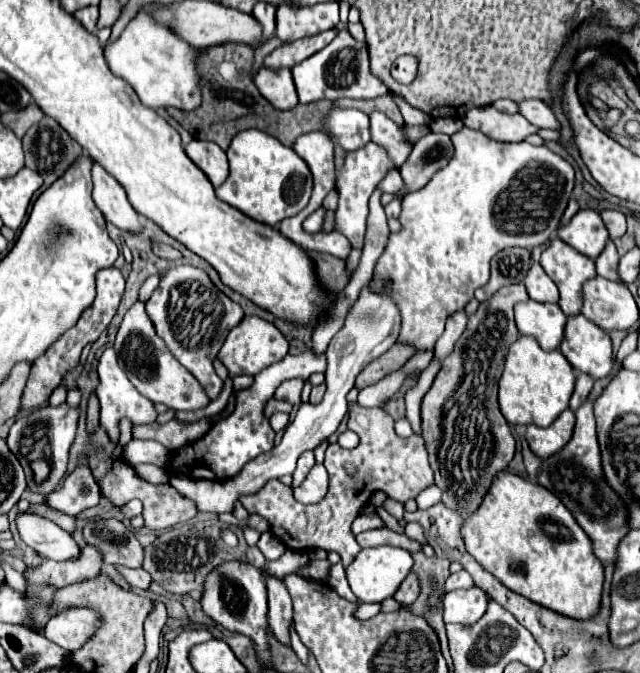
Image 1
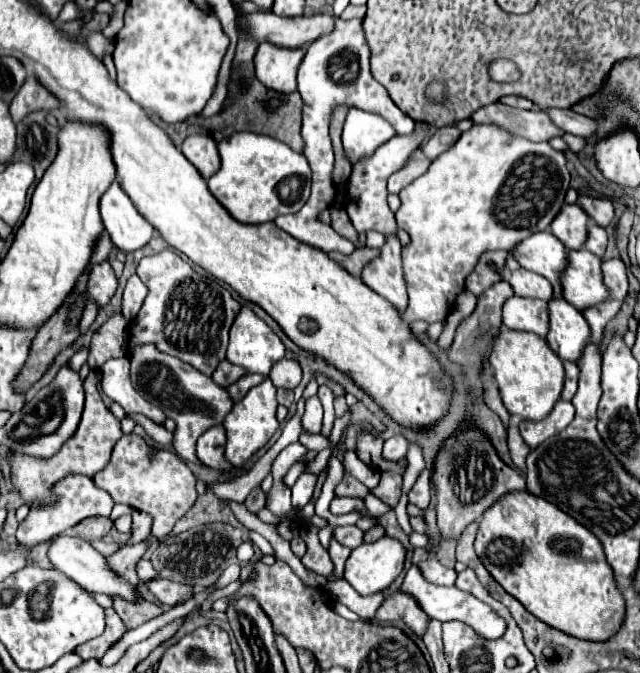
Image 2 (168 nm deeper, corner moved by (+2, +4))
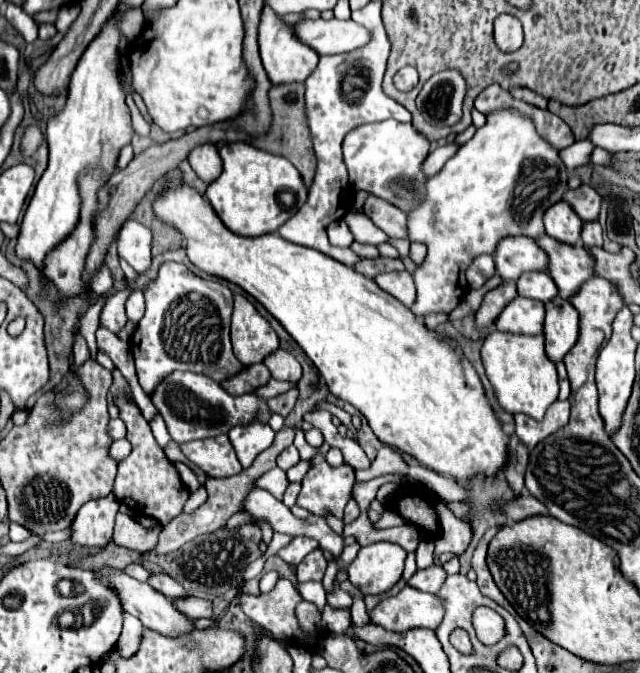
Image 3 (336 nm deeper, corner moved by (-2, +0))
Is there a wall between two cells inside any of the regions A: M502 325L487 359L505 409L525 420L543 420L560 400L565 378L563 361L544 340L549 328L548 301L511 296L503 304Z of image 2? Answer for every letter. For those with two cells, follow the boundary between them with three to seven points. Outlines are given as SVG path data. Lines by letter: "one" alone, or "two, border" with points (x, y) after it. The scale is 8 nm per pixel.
A: two, border (503, 326), (510, 329), (532, 331), (543, 337)

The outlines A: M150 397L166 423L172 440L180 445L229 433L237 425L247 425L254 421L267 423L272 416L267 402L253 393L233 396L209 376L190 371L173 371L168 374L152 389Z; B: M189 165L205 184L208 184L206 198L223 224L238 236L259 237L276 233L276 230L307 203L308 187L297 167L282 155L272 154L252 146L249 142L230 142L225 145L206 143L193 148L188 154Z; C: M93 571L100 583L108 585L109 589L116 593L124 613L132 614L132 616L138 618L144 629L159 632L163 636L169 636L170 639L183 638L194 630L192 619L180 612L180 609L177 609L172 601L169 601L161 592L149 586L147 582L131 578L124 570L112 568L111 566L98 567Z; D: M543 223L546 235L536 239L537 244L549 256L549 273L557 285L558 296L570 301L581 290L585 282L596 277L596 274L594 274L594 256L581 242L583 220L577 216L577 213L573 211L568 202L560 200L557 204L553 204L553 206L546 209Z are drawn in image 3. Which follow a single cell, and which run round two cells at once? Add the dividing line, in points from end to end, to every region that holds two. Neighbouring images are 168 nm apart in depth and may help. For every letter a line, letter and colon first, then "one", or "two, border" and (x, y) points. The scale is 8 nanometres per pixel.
A: one
B: two, border (219, 146), (217, 150), (221, 161), (221, 172), (208, 184)
C: one
D: two, border (546, 235), (548, 234), (558, 241), (569, 244), (580, 242)

